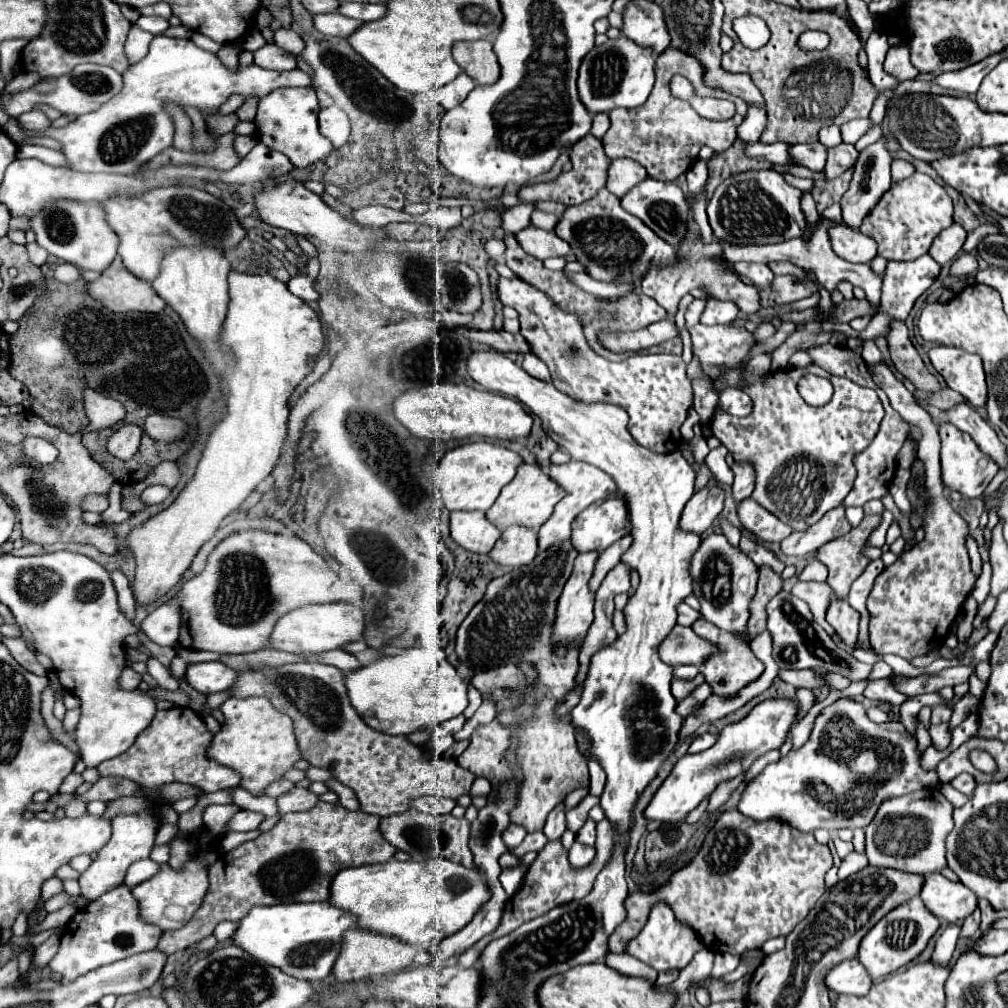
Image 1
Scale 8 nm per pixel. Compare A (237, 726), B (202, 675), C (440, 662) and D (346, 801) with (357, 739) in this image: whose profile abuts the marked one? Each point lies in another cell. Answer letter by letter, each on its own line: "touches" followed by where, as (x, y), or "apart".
A: touches (279, 712)
B: touches (234, 680)
C: touches (362, 718)
D: touches (350, 789)

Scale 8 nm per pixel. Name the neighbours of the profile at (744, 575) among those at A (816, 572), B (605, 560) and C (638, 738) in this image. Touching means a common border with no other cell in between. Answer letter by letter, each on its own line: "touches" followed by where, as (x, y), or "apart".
A: apart
B: apart
C: touches (691, 565)

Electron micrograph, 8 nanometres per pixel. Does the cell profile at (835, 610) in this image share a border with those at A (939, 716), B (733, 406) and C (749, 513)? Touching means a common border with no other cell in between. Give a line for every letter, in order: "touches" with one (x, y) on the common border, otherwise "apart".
A: apart
B: apart
C: apart

